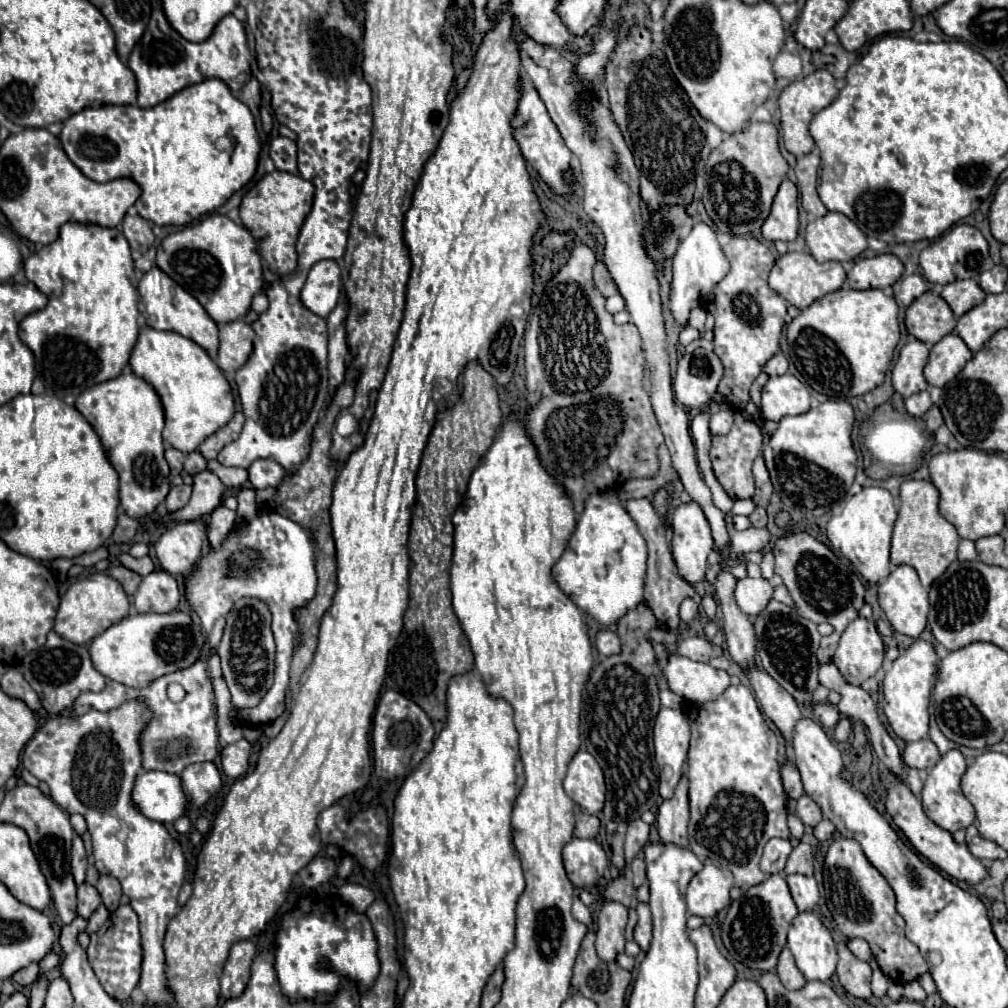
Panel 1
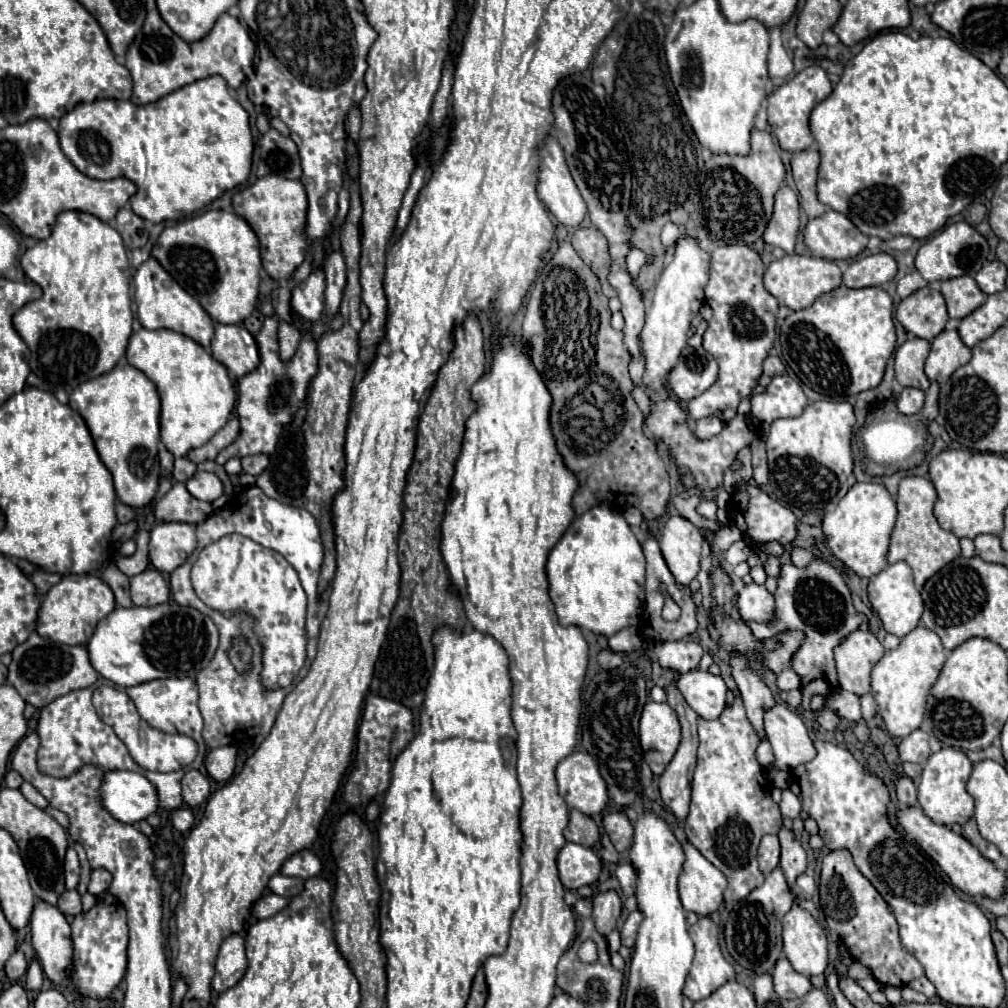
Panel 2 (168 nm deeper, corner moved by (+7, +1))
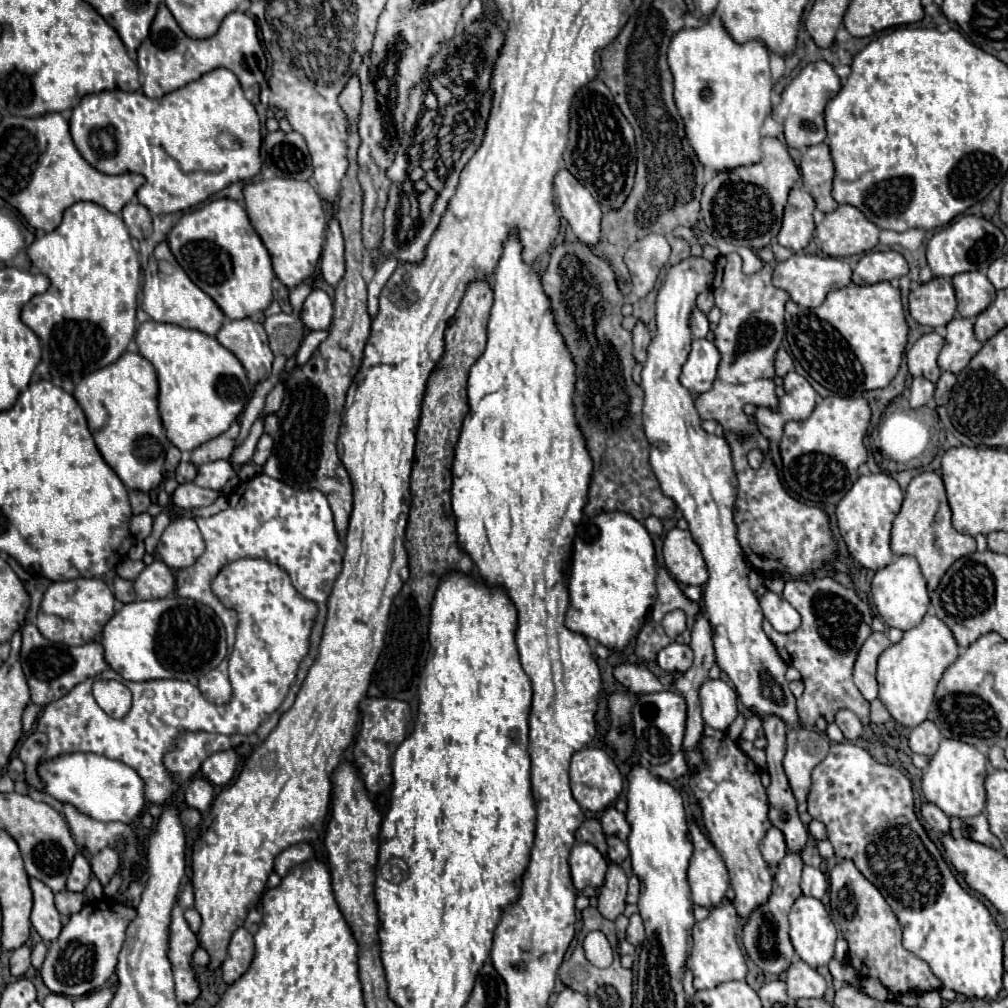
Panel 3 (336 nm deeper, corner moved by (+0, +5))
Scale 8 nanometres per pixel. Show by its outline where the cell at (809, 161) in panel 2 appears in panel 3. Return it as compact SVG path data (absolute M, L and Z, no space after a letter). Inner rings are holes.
M816 144L802 150L800 160L802 182L804 188L812 194L816 208L820 212L832 212L838 208L838 202L830 196L832 178L834 178L834 164L830 158L830 148L826 144Z

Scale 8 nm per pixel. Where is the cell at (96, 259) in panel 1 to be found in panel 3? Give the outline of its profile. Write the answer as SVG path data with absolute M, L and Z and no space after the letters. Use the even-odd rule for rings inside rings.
M76 202L74 206L70 206L70 208L64 212L64 220L62 220L62 224L60 224L54 232L45 233L32 242L32 246L28 248L28 258L32 260L32 264L34 264L44 276L50 278L50 288L48 288L44 294L34 296L34 298L22 308L22 322L24 322L26 326L30 326L30 330L34 330L34 334L38 334L40 346L42 346L42 362L50 368L50 374L52 374L52 376L58 376L58 378L62 378L62 380L68 378L68 380L72 380L74 384L78 384L84 376L92 374L94 370L106 368L108 364L116 362L116 360L126 352L130 340L134 338L134 332L136 332L136 301L141 289L141 266L140 262L138 262L138 254L136 254L134 248L132 248L132 238L130 238L130 234L128 234L128 230L126 230L122 218L116 216L116 214L112 214L112 212L108 212L106 208L102 208L102 206L94 204L94 202Z

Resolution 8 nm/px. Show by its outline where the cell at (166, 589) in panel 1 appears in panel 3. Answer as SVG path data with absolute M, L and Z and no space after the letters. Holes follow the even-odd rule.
M154 560L134 580L134 590L142 600L166 598L170 592L174 592L174 574L162 560Z

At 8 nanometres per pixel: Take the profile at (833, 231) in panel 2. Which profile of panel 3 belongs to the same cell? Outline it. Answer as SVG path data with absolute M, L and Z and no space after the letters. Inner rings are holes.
M850 204L824 214L822 222L816 224L816 238L822 252L834 258L868 252L878 244L878 236L880 230Z

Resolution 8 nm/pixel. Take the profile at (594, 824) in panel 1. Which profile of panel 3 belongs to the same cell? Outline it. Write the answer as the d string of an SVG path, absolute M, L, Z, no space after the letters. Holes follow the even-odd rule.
M586 818L576 832L576 838L578 838L578 842L590 842L602 854L606 854L606 836L604 836L602 826L596 818Z

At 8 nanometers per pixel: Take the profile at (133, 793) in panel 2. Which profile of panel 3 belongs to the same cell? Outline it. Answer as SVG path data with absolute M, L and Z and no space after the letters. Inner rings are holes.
M84 752L60 756L56 760L40 764L38 774L46 784L44 788L46 794L50 794L60 802L68 802L76 806L80 812L88 814L94 820L102 820L102 822L116 820L130 824L146 808L144 782L140 774L134 768L126 766L124 762L110 760L106 756L84 754Z

